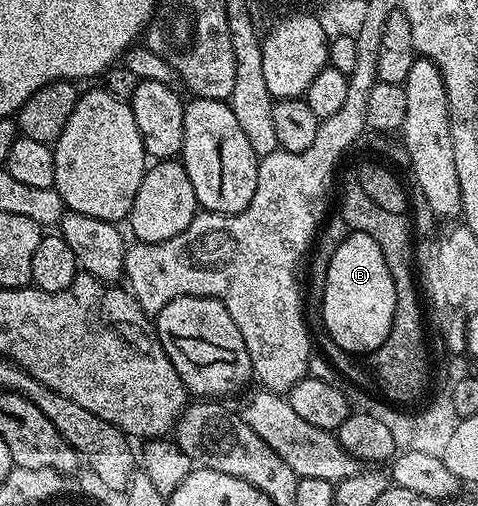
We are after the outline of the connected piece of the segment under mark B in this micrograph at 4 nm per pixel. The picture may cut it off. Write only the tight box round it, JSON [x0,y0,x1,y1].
[322,232,395,354]

